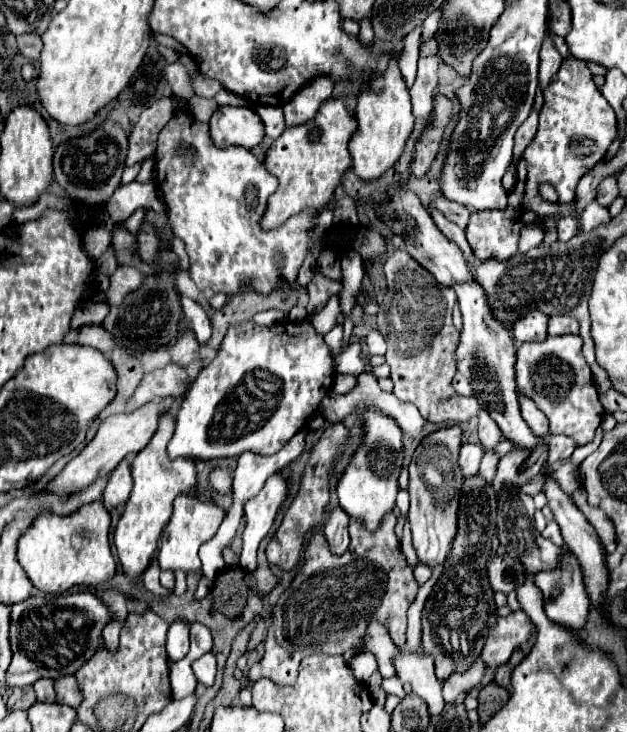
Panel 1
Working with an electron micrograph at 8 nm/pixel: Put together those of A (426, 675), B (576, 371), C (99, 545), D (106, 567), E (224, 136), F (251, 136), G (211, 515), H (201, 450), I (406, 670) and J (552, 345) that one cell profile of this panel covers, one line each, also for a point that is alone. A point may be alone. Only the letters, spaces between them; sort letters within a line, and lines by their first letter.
A I
B J
C D
E F
G
H

